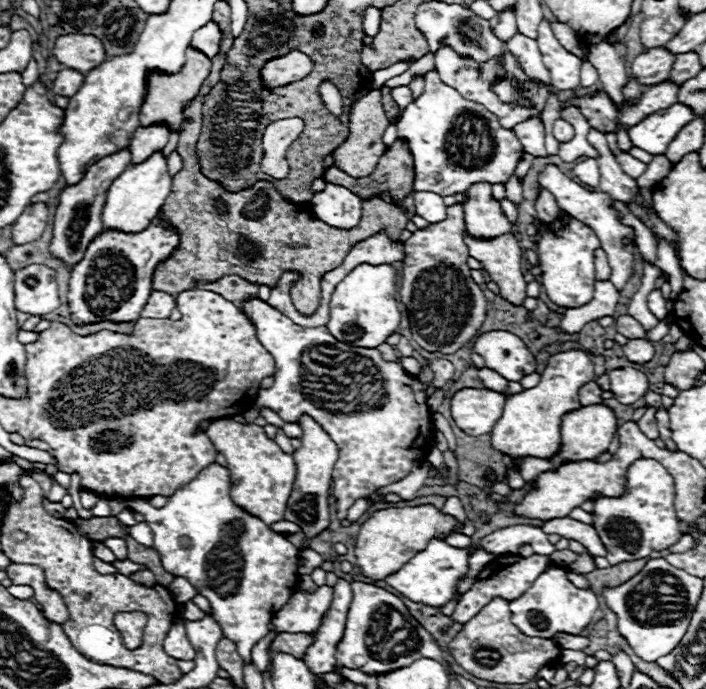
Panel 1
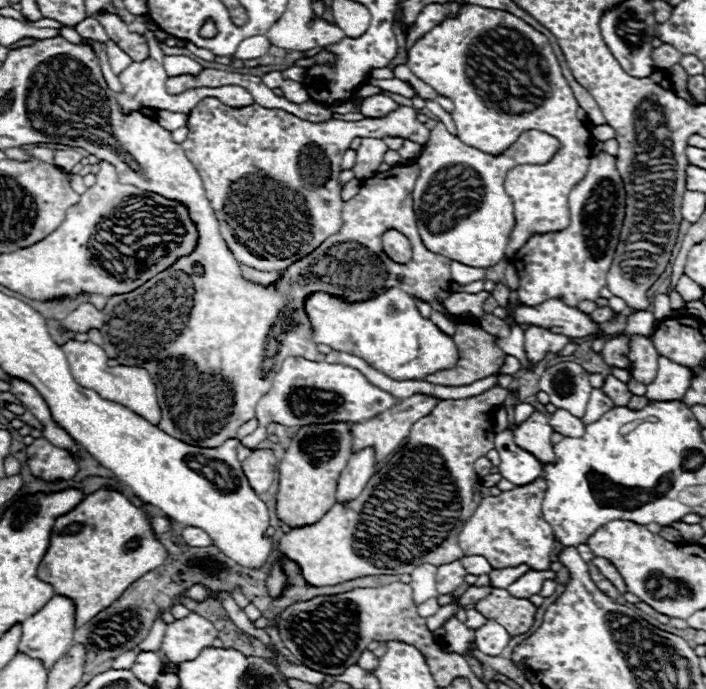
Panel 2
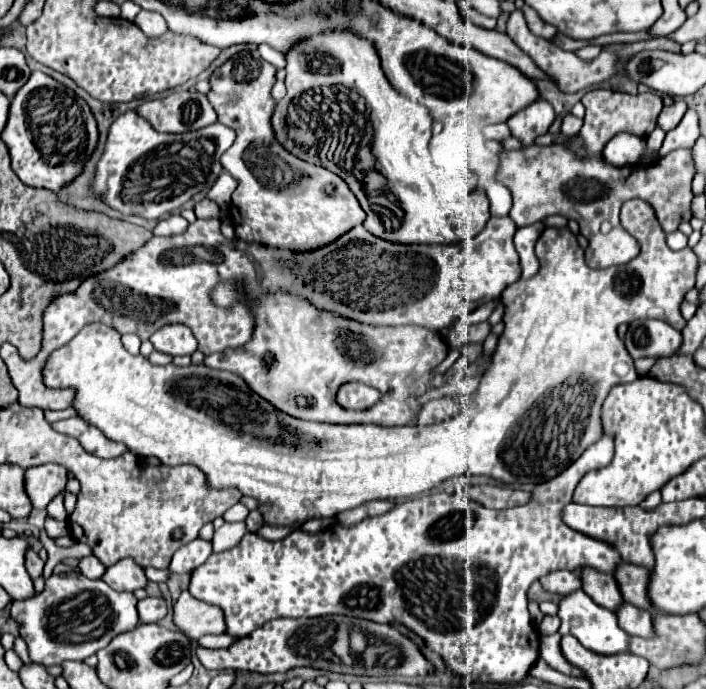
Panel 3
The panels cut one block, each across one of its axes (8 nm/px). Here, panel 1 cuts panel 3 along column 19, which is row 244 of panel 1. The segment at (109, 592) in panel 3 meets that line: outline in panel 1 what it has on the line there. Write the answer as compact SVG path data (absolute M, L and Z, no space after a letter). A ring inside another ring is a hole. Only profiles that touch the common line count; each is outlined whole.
M548 164L540 176L538 176L538 182L548 190L552 192L552 196L556 198L558 206L562 210L566 210L570 216L574 216L576 220L588 224L596 236L600 238L600 246L606 250L608 254L608 260L610 260L610 268L612 268L612 276L610 276L610 282L614 284L616 290L622 290L624 284L630 280L630 274L632 274L632 246L624 246L624 238L628 240L634 240L634 232L630 226L624 226L620 220L618 220L618 214L614 208L610 208L610 202L612 198L604 192L590 192L586 188L582 188L580 184L576 184L574 180L570 180L564 172L558 170L558 166L554 164Z

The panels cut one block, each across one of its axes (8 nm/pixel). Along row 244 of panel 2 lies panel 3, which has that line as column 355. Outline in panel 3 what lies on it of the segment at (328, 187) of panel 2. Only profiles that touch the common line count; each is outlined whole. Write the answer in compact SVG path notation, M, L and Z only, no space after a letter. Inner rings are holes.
M506 216L506 218L490 218L490 222L486 224L486 230L482 230L482 234L478 234L478 238L474 238L474 242L466 242L466 246L398 246L398 244L392 244L392 242L378 242L378 238L372 238L372 234L366 232L362 226L356 226L354 230L350 230L348 234L344 234L342 238L338 238L338 242L332 242L330 246L324 246L322 250L314 250L312 254L294 254L294 252L288 252L288 250L274 250L274 248L266 248L266 246L252 246L252 244L244 244L244 242L238 242L238 246L234 246L234 244L230 244L228 240L224 240L224 236L220 234L220 222L218 222L218 220L196 220L194 224L190 224L190 226L186 228L184 234L170 236L170 238L158 238L158 236L154 236L154 238L150 238L144 246L140 246L134 254L130 254L130 256L126 256L124 260L120 260L114 268L104 270L104 272L100 272L100 274L94 274L94 276L86 278L86 280L78 286L78 290L74 290L74 292L56 296L56 298L48 304L46 314L44 314L44 324L46 324L46 326L44 326L44 338L42 338L42 350L40 350L40 354L38 354L36 358L32 358L32 360L22 360L20 354L16 354L12 360L4 360L4 362L6 362L6 366L8 366L10 380L12 380L12 384L14 384L16 390L18 390L18 404L28 406L28 408L42 408L42 410L64 410L64 408L70 406L70 398L74 398L74 394L70 394L70 390L46 390L46 386L42 386L42 366L44 366L46 358L50 356L50 352L54 352L56 348L68 344L86 324L90 324L90 322L100 322L100 324L112 326L112 328L118 330L120 334L138 334L140 340L148 340L158 328L162 328L162 326L166 326L166 324L184 324L184 326L188 326L188 328L194 332L198 344L200 344L200 352L204 352L204 354L214 354L214 352L222 352L222 350L226 350L226 348L244 346L244 344L252 338L252 330L254 330L254 324L252 324L252 322L254 322L254 316L250 314L250 310L248 310L248 306L244 304L244 300L246 300L246 298L248 298L248 300L250 300L250 298L256 298L256 296L260 296L262 292L278 290L278 288L284 288L284 290L294 292L294 294L302 294L304 298L310 298L310 302L314 302L318 308L330 310L330 312L336 312L336 314L342 314L342 316L346 316L346 318L354 318L354 320L358 320L358 322L384 324L384 326L408 326L408 324L412 324L412 326L422 326L422 328L430 328L430 330L444 330L444 328L450 328L456 318L470 314L472 310L476 310L478 306L482 306L482 304L488 302L488 300L498 298L506 286L514 284L514 282L520 278L522 268L520 268L518 252L516 252L514 242L512 242L514 232L516 232L516 226L514 226L514 222L510 222L510 218ZM172 256L176 256L176 258L172 258ZM230 278L240 278L240 280L244 280L246 292L244 292L244 300L242 300L242 302L238 302L236 306L232 306L232 308L228 308L228 310L222 310L222 308L218 308L218 306L214 306L214 304L210 302L210 290L216 286L216 282L220 282L220 280L230 280ZM140 296L146 296L146 306L142 306Z

